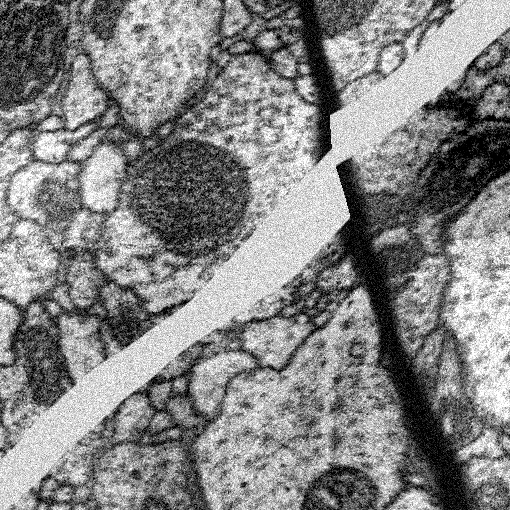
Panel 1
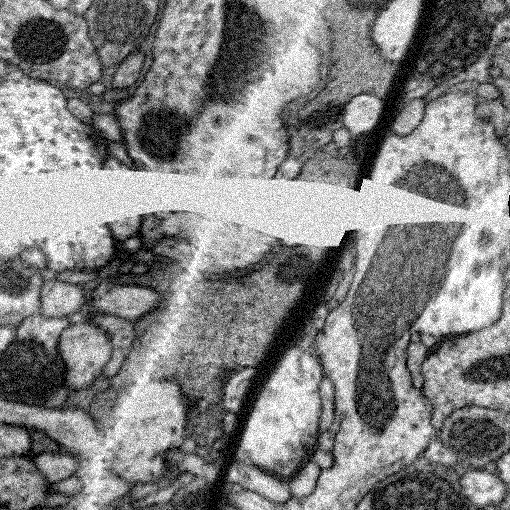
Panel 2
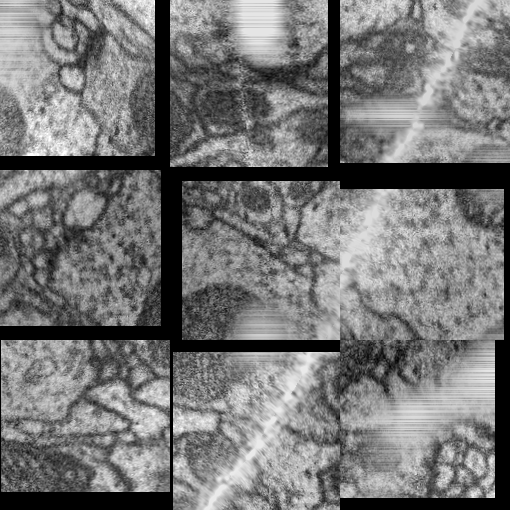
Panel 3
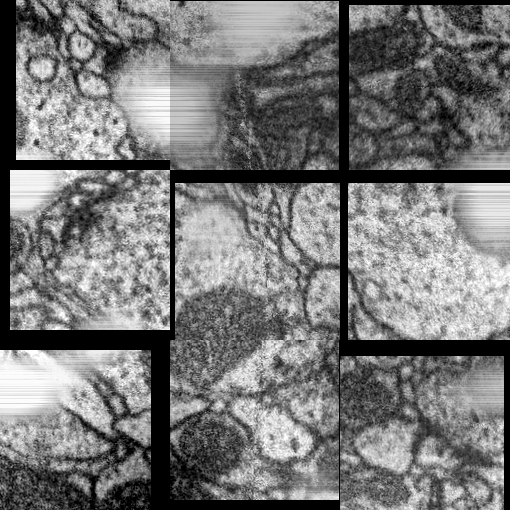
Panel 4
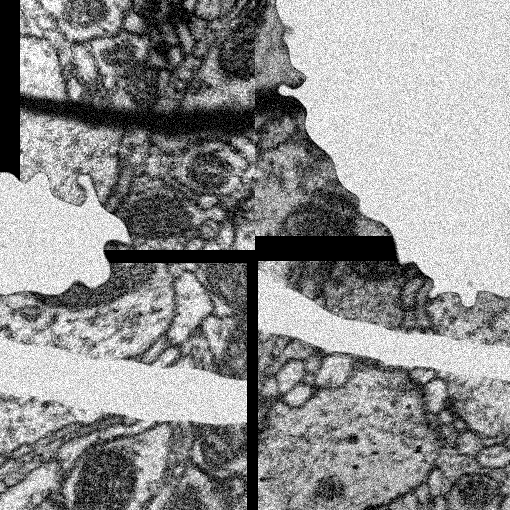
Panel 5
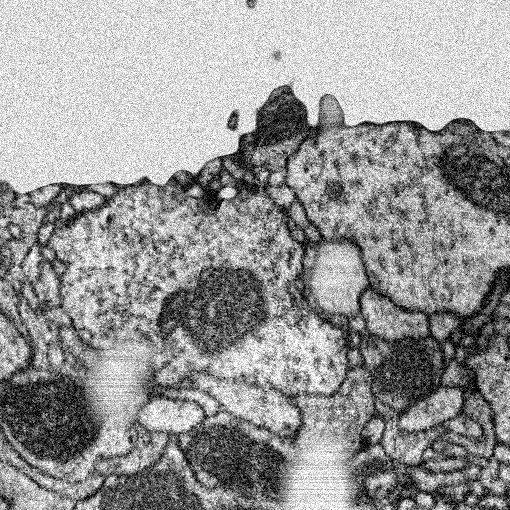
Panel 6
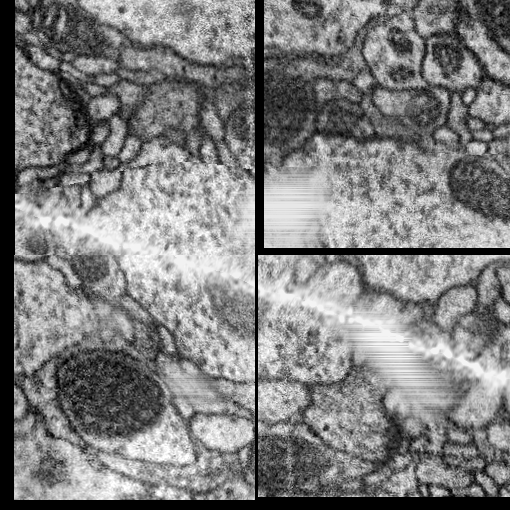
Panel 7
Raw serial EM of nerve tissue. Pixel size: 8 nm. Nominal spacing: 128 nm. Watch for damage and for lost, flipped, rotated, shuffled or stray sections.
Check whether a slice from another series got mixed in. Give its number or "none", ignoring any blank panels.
2

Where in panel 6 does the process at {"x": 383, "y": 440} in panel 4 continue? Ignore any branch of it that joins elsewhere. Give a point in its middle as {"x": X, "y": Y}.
{"x": 446, "y": 403}

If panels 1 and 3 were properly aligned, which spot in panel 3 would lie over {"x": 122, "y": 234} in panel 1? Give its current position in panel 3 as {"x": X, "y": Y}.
{"x": 247, "y": 402}

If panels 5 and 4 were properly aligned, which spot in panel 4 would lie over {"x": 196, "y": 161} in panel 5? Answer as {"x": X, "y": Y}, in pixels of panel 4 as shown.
{"x": 253, "y": 140}

